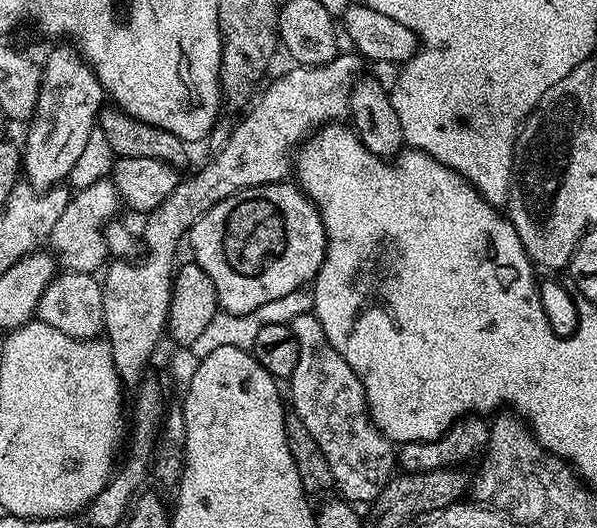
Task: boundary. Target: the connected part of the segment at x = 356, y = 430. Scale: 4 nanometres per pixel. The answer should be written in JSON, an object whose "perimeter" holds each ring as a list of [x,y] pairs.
{"perimeter":[[[300,315],[293,319],[291,326],[299,341],[299,365],[287,383],[288,398],[289,395],[293,398],[292,414],[307,425],[311,437],[315,437],[315,445],[323,449],[323,457],[327,457],[327,465],[331,465],[336,490],[341,490],[338,491],[340,498],[354,505],[372,504],[394,478],[394,444],[373,423],[369,402],[365,400],[365,390],[355,369],[351,369],[335,345],[327,341],[327,333],[323,333],[317,316]]]}

